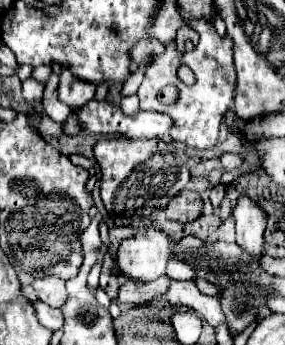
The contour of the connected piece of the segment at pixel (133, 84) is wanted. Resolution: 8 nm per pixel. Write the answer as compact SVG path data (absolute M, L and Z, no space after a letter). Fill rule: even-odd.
M142 62L142 64L138 66L136 74L132 74L132 76L130 76L130 78L124 82L124 86L122 86L122 90L120 90L120 94L122 94L122 96L136 94L138 86L140 86L140 82L142 82L142 76L144 76L144 68L146 68L146 62Z

